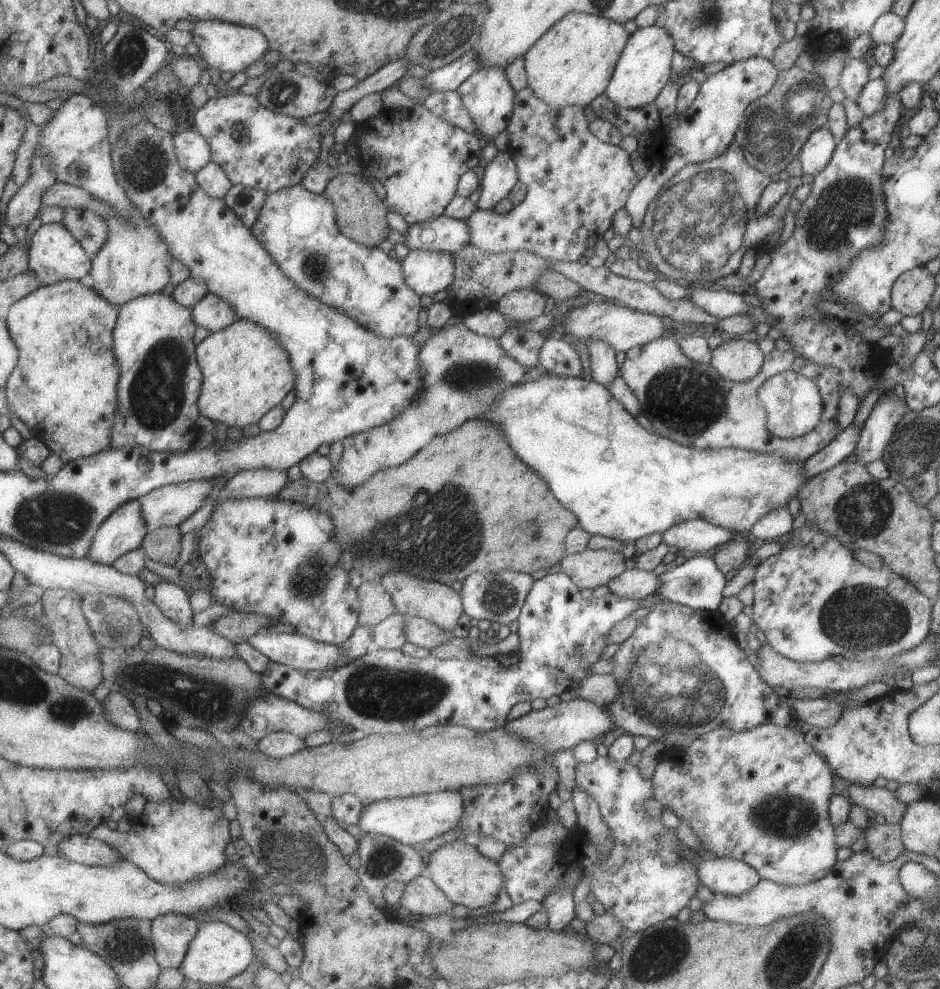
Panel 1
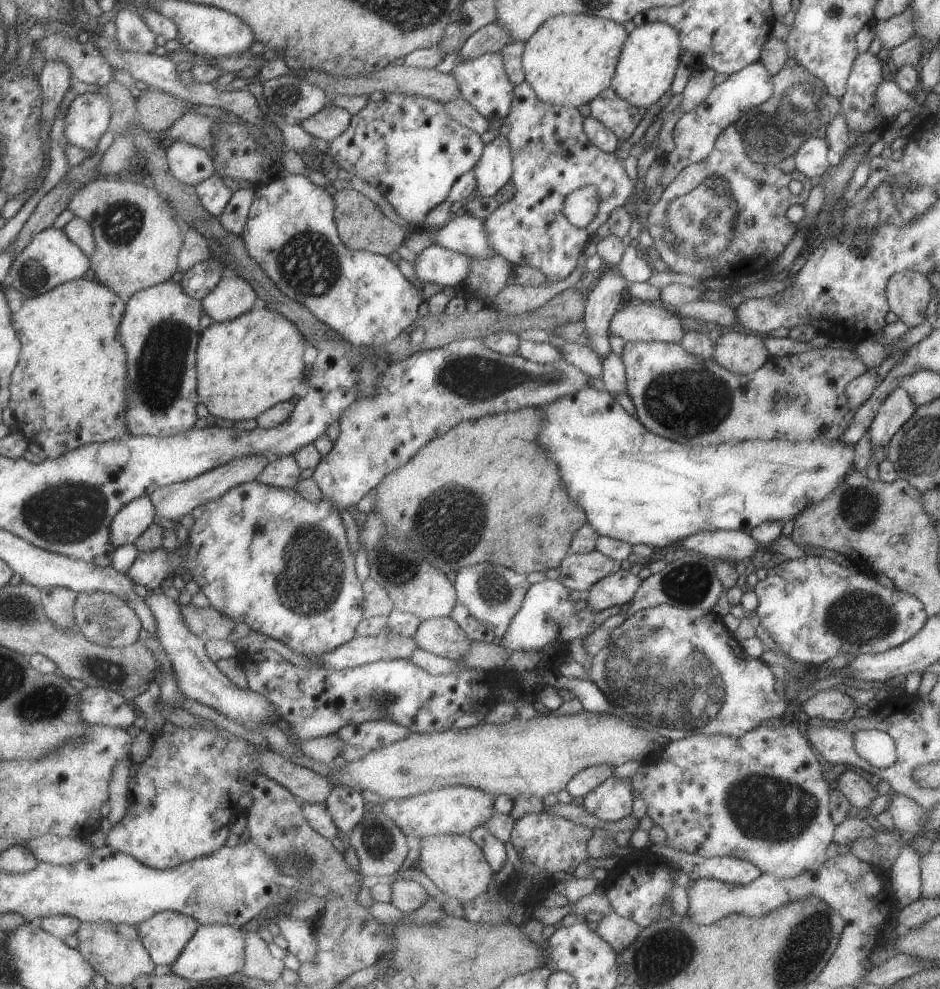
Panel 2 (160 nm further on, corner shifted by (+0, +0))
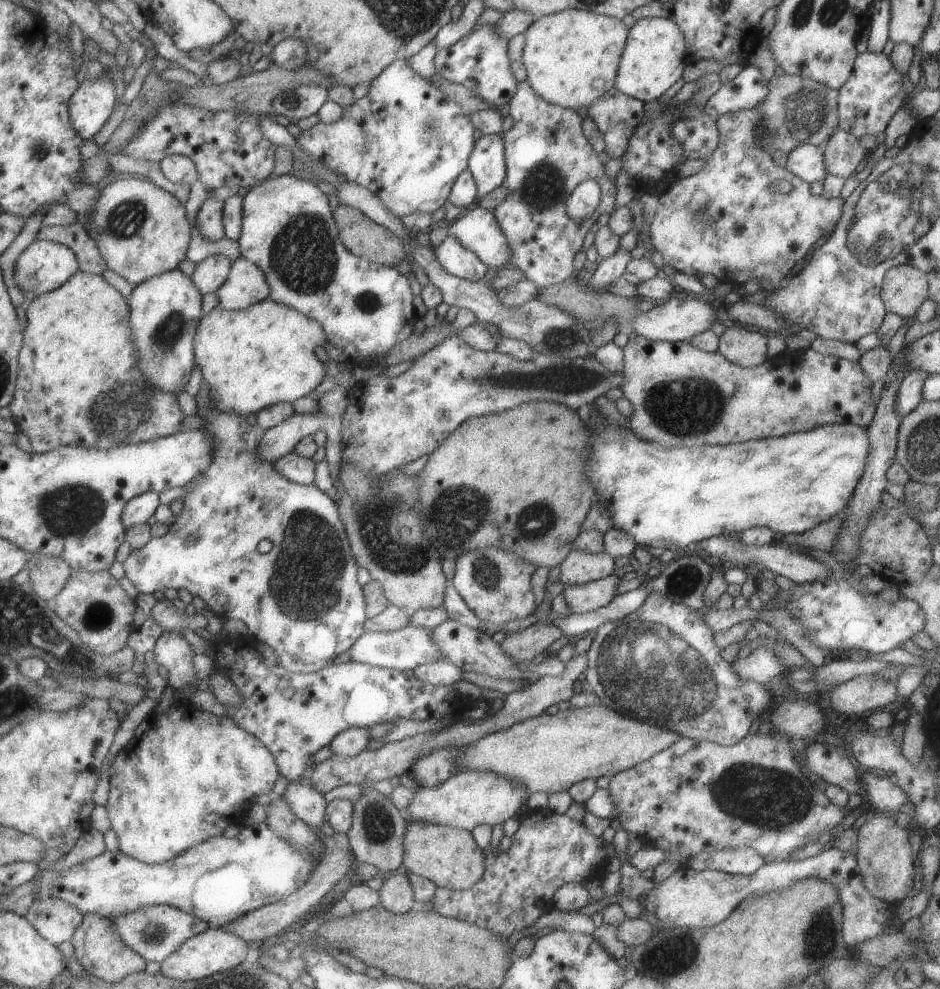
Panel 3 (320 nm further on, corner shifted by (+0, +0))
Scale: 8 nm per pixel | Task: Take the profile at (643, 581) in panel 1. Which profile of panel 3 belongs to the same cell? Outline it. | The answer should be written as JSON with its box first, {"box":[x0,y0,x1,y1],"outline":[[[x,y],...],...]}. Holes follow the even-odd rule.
{"box":[562,572,620,614],"outline":[[[614,572],[597,581],[579,586],[565,586],[562,595],[567,604],[567,610],[570,614],[580,614],[605,606],[609,600],[613,600],[620,579],[620,572]]]}

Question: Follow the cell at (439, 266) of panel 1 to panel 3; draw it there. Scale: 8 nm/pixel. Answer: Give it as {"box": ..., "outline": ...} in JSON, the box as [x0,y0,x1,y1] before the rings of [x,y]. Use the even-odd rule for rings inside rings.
{"box":[433,236,489,282],"outline":[[[448,236],[433,249],[435,259],[451,276],[478,282],[485,280],[489,274],[489,268],[471,250],[461,246],[453,236]]]}

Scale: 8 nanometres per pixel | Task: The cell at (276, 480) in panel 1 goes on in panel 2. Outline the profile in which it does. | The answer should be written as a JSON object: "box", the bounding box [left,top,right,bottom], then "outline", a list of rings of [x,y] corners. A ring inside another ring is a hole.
{"box":[258,455,303,489],"outline":[[[295,455],[273,458],[258,476],[261,482],[281,488],[295,489],[302,481],[303,468]]]}

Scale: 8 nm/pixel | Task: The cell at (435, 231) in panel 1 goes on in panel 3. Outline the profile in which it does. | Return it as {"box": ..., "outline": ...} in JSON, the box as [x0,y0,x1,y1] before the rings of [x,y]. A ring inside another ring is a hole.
{"box":[447,207,509,268],"outline":[[[482,207],[469,210],[462,218],[457,218],[454,222],[447,224],[447,236],[453,236],[461,246],[471,250],[486,267],[493,268],[508,266],[509,247],[505,242],[505,236],[501,234],[493,214]]]}

